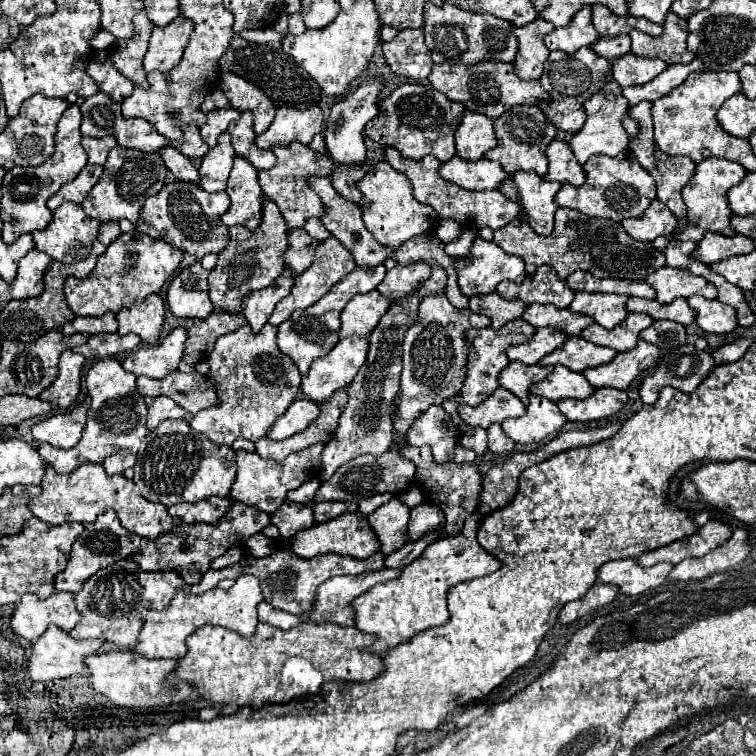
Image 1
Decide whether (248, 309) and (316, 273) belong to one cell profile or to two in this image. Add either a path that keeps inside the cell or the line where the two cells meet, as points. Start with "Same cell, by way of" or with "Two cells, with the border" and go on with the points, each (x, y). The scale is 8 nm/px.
Two cells, with the border (268, 323), (277, 304), (281, 303), (290, 294), (294, 284), (294, 277)

